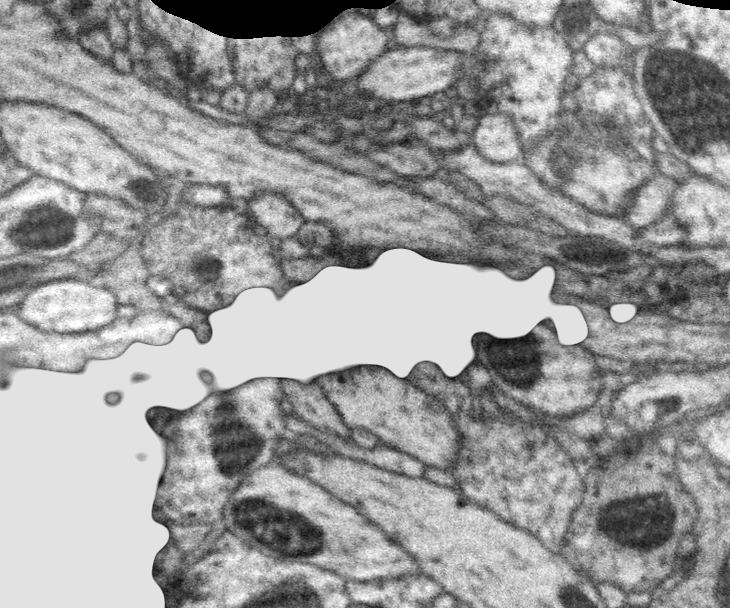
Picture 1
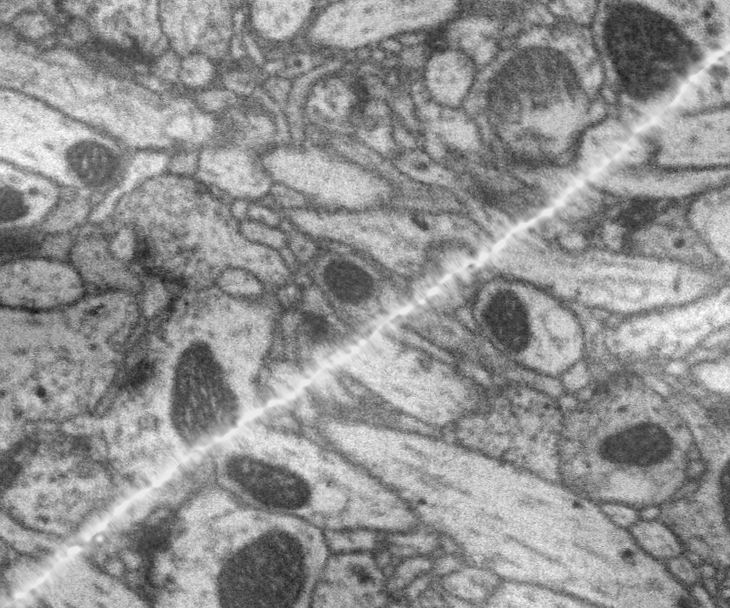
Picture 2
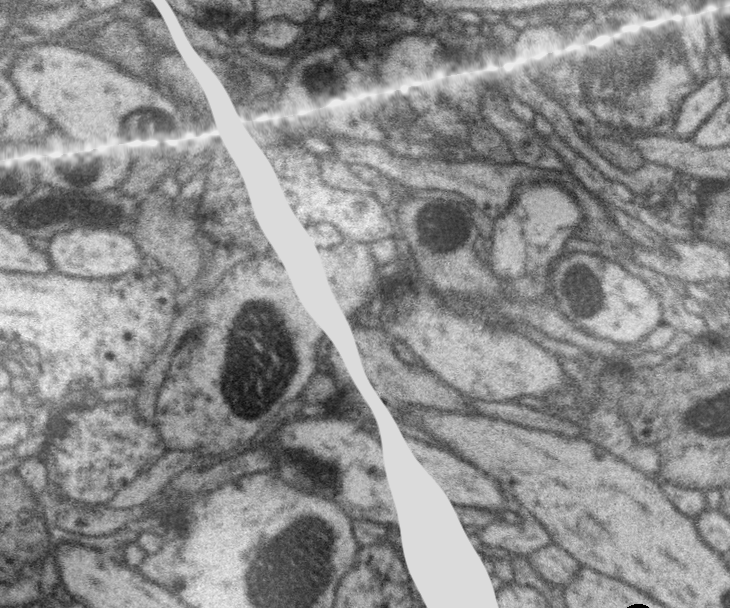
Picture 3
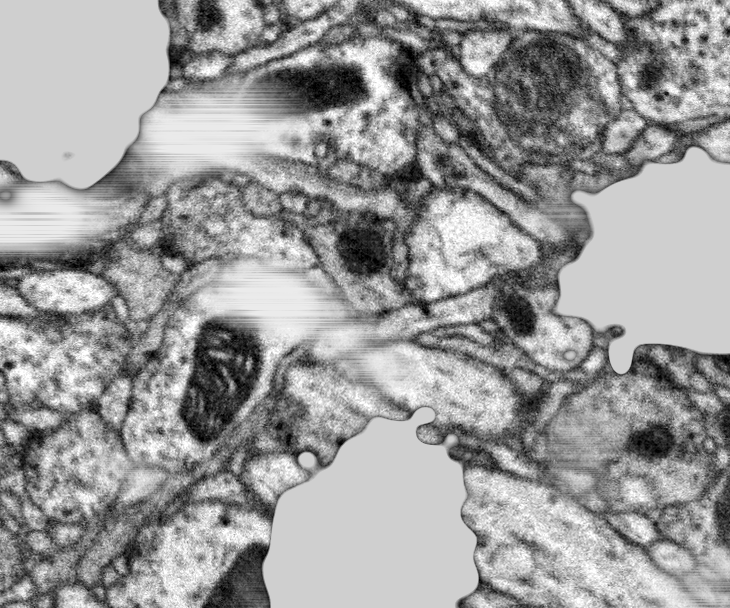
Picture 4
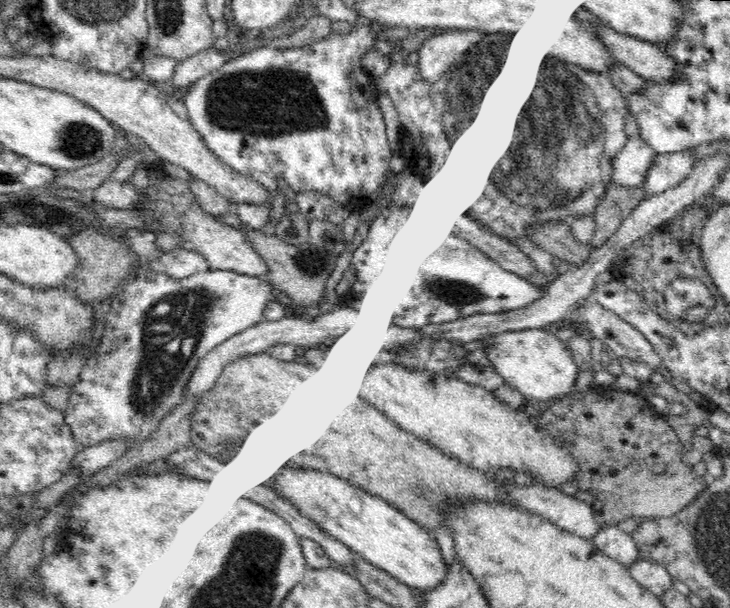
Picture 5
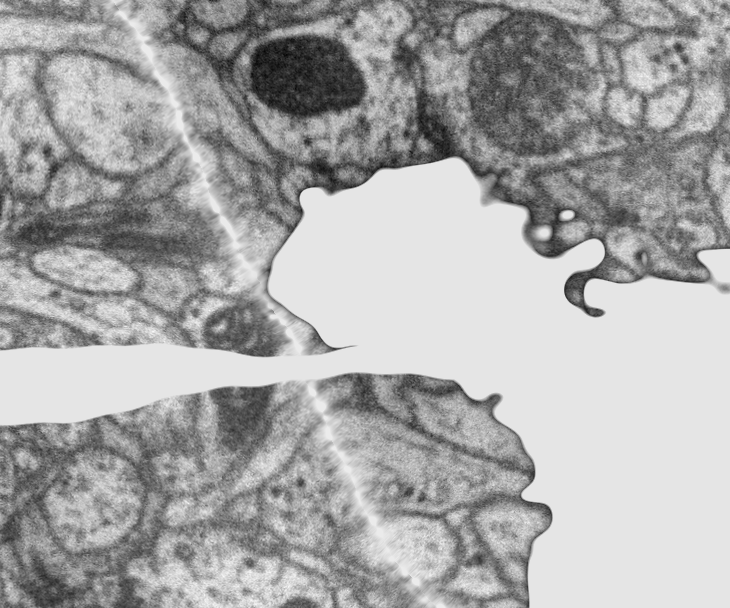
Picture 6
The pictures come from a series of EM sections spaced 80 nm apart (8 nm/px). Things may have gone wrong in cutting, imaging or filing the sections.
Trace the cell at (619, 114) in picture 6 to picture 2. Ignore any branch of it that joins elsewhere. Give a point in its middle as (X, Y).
(597, 146)

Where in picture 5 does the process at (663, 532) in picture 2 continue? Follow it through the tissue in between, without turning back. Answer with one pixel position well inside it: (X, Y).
(655, 579)

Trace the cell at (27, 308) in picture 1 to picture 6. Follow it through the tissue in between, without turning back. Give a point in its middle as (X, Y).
(89, 270)

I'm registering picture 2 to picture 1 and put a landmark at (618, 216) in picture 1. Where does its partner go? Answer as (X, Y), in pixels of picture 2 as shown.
(554, 159)

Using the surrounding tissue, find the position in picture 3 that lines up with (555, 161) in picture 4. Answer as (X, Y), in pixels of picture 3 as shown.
(635, 143)

